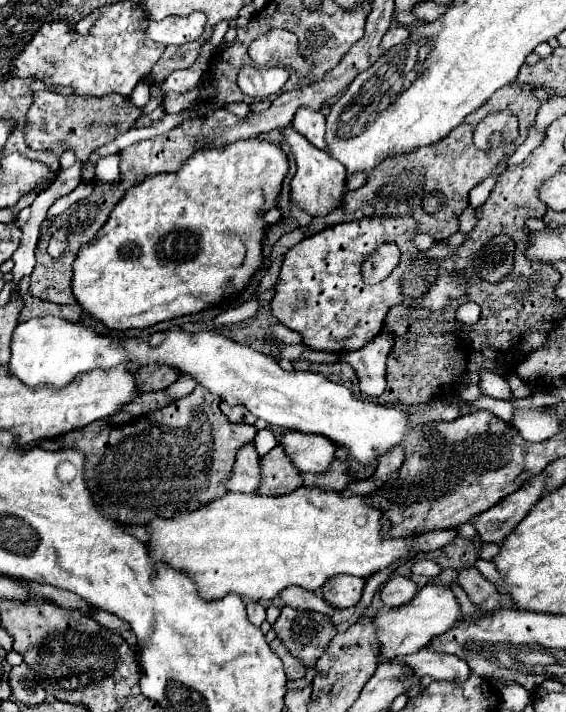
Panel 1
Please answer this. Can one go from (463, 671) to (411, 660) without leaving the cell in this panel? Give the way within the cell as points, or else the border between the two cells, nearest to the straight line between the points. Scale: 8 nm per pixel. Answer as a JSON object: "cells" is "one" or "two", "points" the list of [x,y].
{"cells":"one","points":[[444,668]]}

